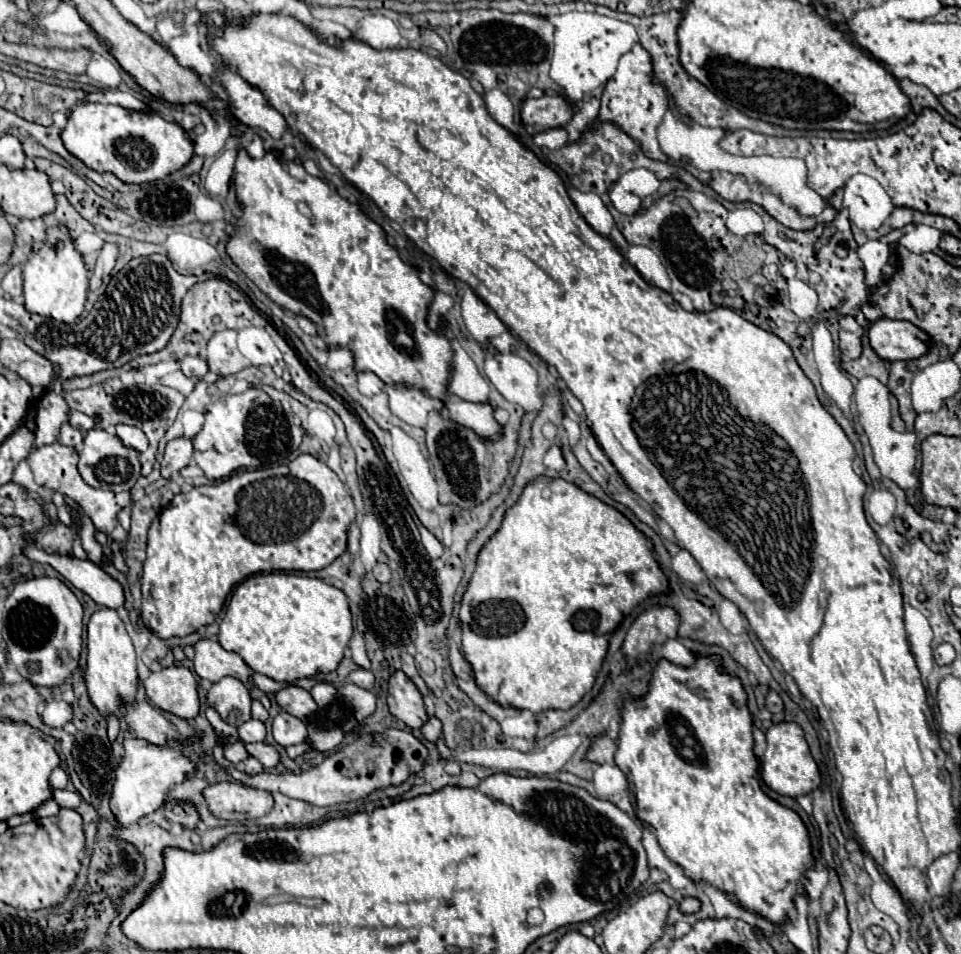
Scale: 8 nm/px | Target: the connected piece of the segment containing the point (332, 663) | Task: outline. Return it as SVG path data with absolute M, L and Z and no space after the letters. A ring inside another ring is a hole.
M255 574L243 580L221 620L219 644L239 654L251 670L277 682L333 672L353 636L347 596L319 578Z

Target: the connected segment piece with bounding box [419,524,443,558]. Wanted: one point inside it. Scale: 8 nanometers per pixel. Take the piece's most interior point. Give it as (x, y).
(434, 548)

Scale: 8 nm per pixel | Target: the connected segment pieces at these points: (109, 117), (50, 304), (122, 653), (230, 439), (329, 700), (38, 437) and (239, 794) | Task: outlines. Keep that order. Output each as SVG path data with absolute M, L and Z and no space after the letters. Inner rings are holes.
M79 102L61 132L65 148L77 156L85 166L101 172L113 172L127 184L143 184L165 178L179 170L193 156L193 144L187 132L157 114L135 112L121 106Z
M67 226L49 228L43 248L33 252L29 260L23 264L25 308L33 314L51 316L59 322L73 324L85 310L87 290L89 290L89 270L85 266L83 256L77 252Z
M111 608L97 610L87 624L87 668L85 682L91 704L97 712L109 720L109 716L121 716L119 706L133 706L137 694L137 654L133 642L125 630L123 620Z
M249 388L243 394L229 394L207 406L205 424L193 440L193 458L209 480L221 480L239 468L285 464L299 448L303 434L301 424L289 422L279 402L273 402L261 388Z
M317 684L317 686L311 690L311 694L313 694L313 700L317 702L317 706L327 708L327 706L331 706L331 704L335 702L335 698L337 698L337 688L331 686L331 684Z
M47 390L37 402L35 446L41 448L57 442L59 430L67 420L69 420L69 406L65 398L55 390Z
M219 782L205 788L209 810L225 820L251 820L265 816L275 800L269 792L247 788L237 782Z

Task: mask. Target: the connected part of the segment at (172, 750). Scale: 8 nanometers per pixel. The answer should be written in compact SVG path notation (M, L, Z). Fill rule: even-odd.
M125 738L125 756L115 772L115 784L111 792L111 812L119 826L131 826L143 816L159 810L167 798L167 788L183 782L193 770L193 762L183 756L181 742L167 742L165 746L155 746L147 740Z

